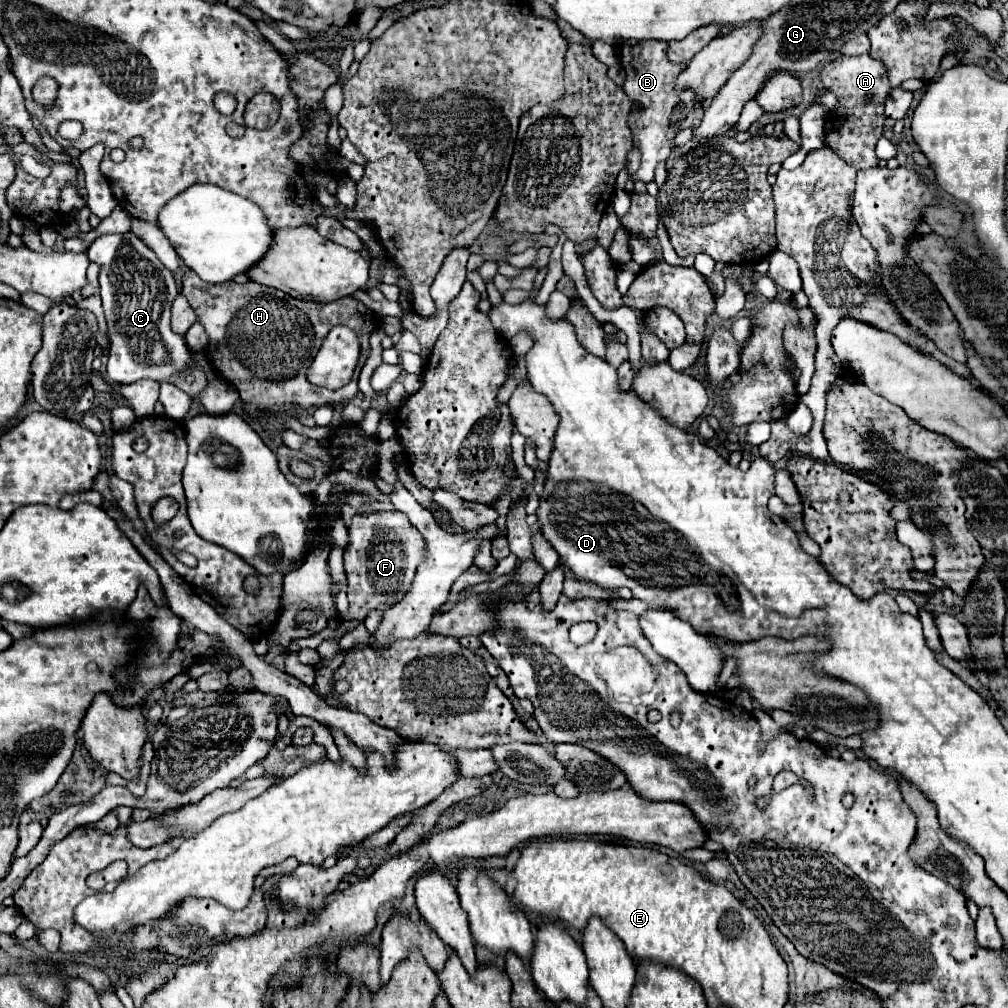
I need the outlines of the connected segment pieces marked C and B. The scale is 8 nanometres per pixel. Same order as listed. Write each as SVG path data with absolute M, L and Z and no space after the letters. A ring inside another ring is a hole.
M130 232L96 238L88 248L88 258L100 266L100 296L110 336L110 380L116 384L132 384L142 378L158 380L162 384L160 402L166 408L166 416L181 420L189 412L193 400L170 384L168 378L190 364L192 352L186 348L184 338L170 330L170 306L178 294L172 272L140 238ZM156 344L162 344L166 350L166 358L160 362L150 360Z
M626 40L622 46L618 46L620 52L620 64L626 70L626 82L624 92L636 104L634 120L630 120L630 128L636 140L636 146L642 152L642 162L638 172L634 174L634 180L650 182L654 180L654 168L658 162L666 160L674 148L672 138L680 128L694 128L702 120L704 108L696 94L690 88L678 88L676 78L686 68L686 64L672 64L666 58L666 42L656 40Z

